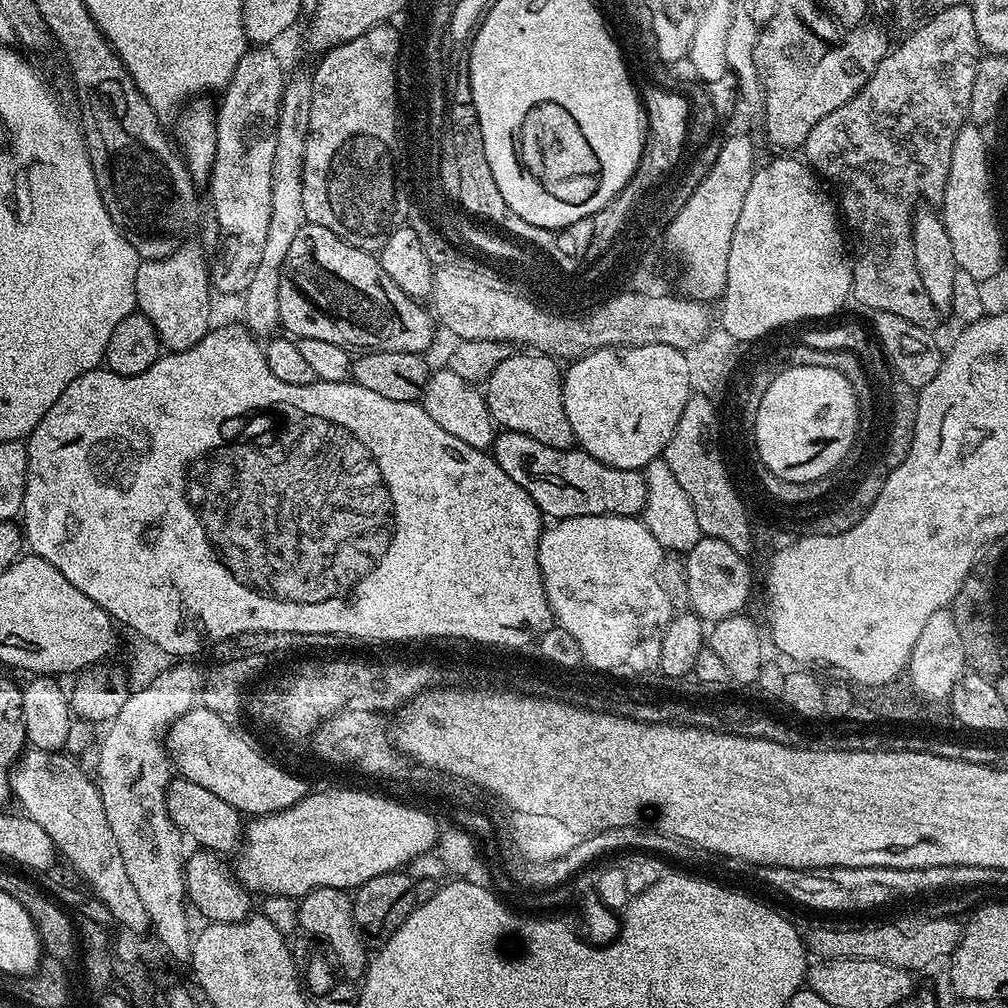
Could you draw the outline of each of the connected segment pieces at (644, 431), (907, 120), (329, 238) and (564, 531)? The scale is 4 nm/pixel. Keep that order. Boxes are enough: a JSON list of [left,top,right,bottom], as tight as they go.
[[563,344,693,470],[802,3,982,330],[280,222,434,354],[538,516,674,676]]

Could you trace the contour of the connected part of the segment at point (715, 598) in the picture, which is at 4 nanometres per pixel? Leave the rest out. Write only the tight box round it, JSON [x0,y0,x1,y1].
[683,535,752,622]

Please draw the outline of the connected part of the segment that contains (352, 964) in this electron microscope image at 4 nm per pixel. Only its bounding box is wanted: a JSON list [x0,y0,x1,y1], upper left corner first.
[299,888,370,981]

